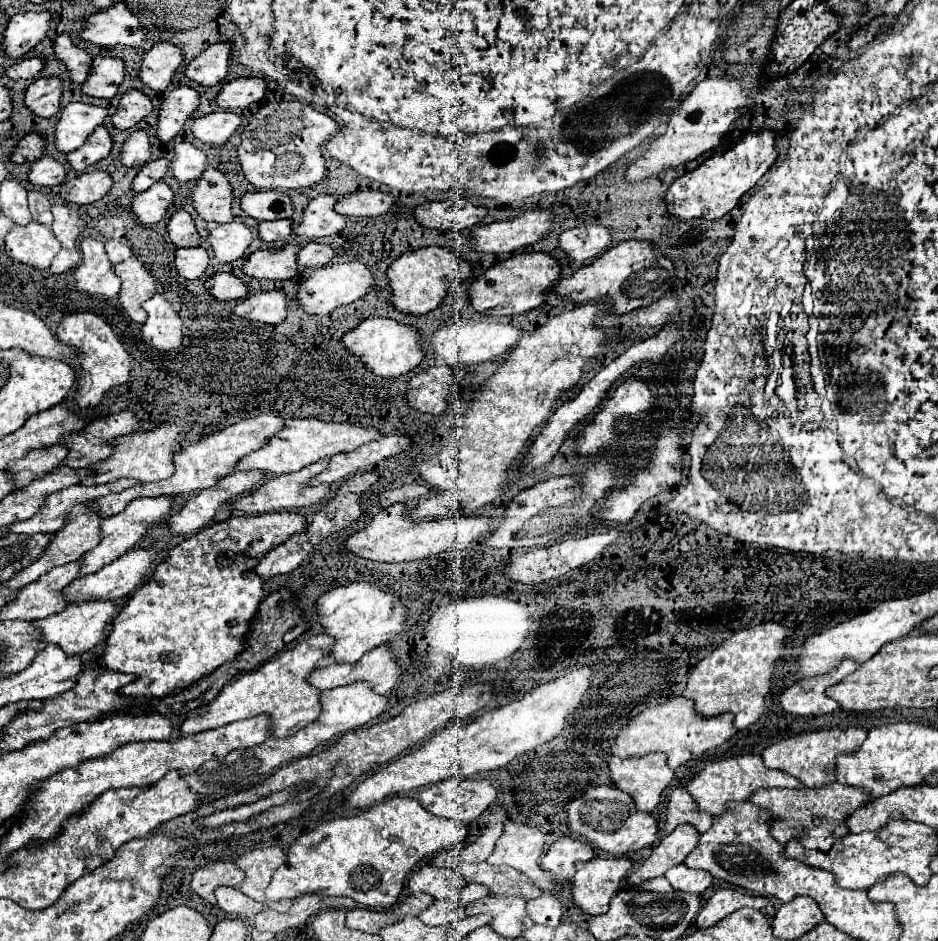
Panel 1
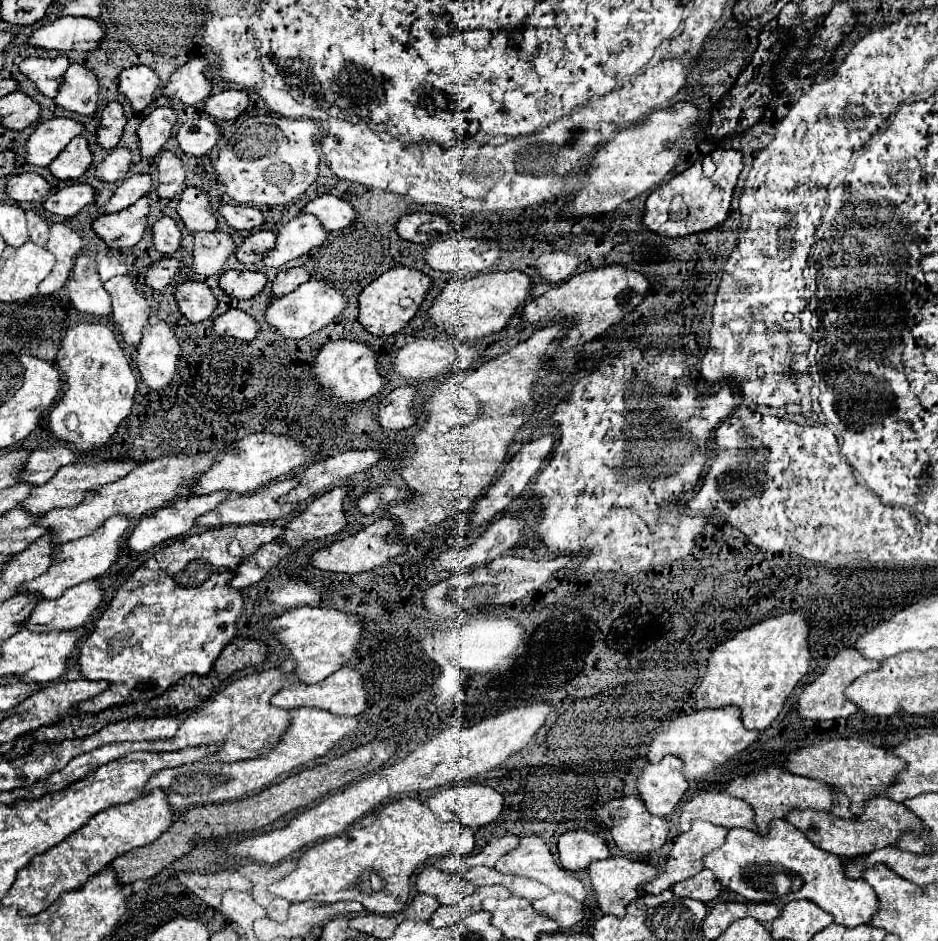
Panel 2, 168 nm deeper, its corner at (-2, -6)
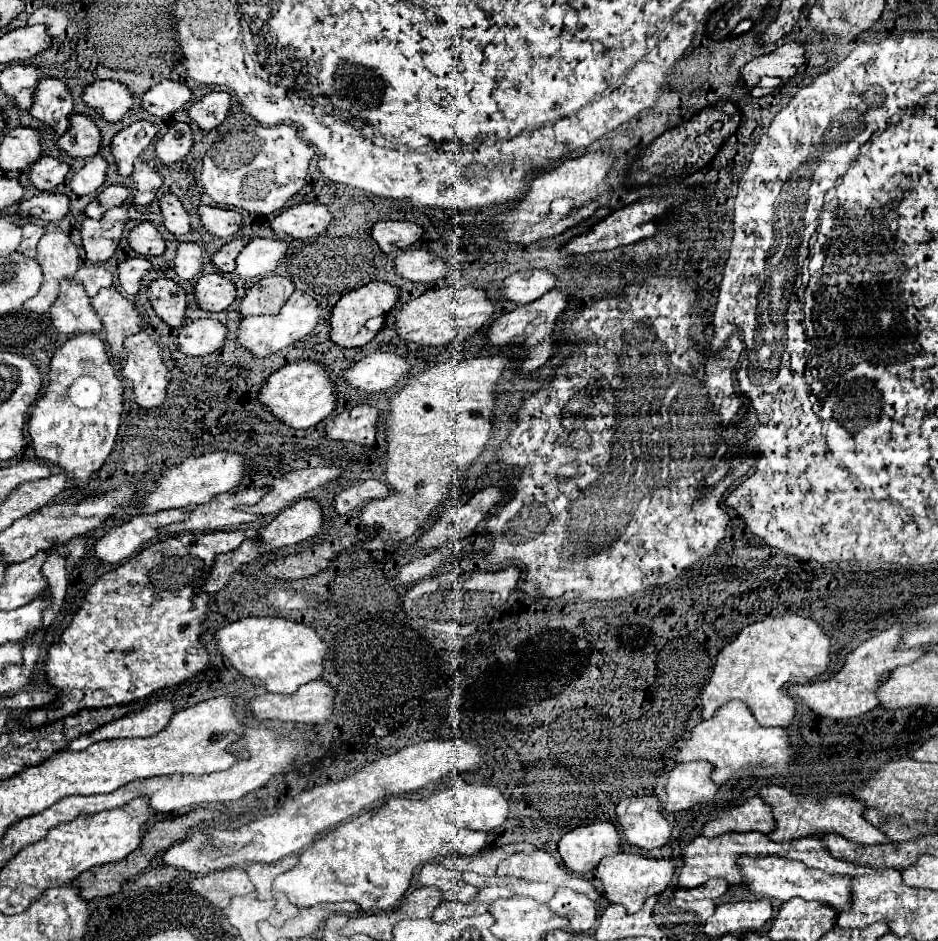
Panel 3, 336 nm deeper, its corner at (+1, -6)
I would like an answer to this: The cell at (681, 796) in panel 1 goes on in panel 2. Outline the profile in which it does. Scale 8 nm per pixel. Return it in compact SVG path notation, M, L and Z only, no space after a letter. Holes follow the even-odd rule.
M702 792L686 800L680 814L680 832L688 832L696 818L724 828L756 830L754 814L750 806L722 792Z

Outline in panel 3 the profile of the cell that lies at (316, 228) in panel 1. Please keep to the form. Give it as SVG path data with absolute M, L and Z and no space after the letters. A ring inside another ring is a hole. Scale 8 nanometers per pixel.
M253 238L235 260L235 274L241 278L255 278L271 274L283 256L287 256L289 244L283 240Z

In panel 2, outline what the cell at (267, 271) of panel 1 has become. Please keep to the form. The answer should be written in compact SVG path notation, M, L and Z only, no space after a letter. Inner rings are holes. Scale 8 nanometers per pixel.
M228 270L220 276L220 286L230 296L252 298L262 292L266 280L266 274L256 270Z

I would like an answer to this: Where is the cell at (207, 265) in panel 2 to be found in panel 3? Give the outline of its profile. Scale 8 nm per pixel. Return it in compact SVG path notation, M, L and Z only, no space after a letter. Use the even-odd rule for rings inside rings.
M183 242L177 246L177 254L173 260L173 270L179 280L197 280L201 276L201 266L205 262L203 246L195 242Z

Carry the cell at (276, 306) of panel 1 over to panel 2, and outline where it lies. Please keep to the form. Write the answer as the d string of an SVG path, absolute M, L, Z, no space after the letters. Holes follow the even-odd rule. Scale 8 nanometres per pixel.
M230 308L226 314L214 320L214 332L218 336L240 338L240 340L254 340L260 332L260 324L248 312L240 308Z

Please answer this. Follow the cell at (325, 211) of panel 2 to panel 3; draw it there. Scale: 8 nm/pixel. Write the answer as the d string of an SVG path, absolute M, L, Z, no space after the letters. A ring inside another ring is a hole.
M295 204L289 210L283 210L273 218L269 228L275 236L291 236L291 238L313 238L331 222L331 214L323 204Z

